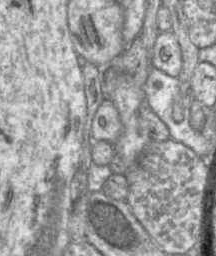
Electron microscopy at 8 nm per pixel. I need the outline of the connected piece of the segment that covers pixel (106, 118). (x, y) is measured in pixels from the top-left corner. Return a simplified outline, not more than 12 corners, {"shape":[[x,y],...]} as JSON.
{"shape":[[104,99],[93,117],[93,141],[114,143],[122,129],[117,108]]}

